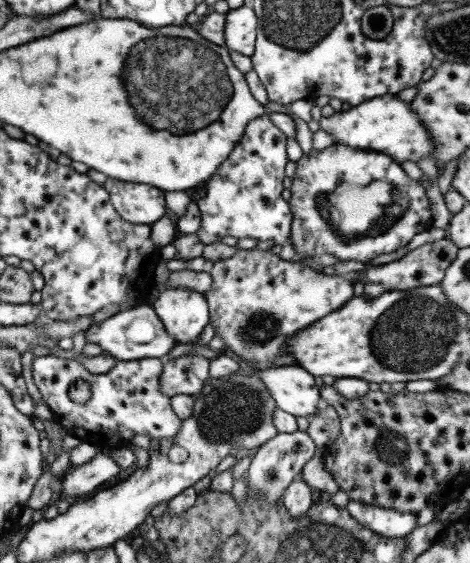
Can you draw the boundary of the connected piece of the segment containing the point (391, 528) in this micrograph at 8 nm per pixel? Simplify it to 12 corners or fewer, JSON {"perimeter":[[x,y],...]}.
{"perimeter":[[349,500],[359,524],[387,538],[405,537],[417,515]]}

